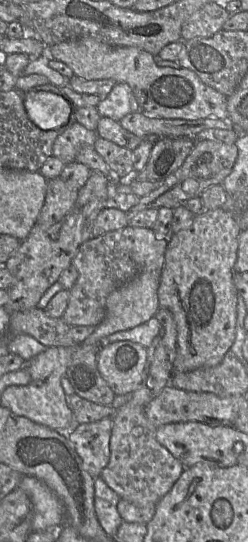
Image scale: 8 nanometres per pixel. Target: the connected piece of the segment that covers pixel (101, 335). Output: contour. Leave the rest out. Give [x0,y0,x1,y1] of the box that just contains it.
[83,271,160,346]

